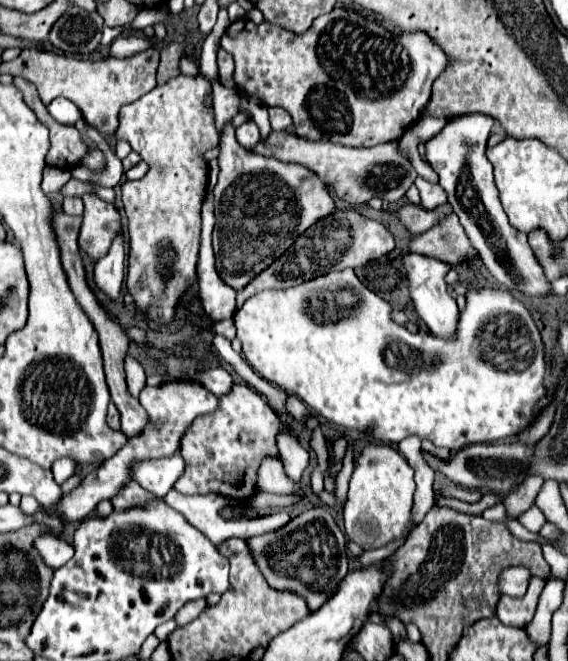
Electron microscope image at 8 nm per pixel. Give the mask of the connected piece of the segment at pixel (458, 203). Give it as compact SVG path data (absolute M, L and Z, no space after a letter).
M481 113L451 119L435 137L425 143L425 157L437 171L439 185L447 193L447 203L459 217L471 245L477 249L489 273L507 289L515 289L525 295L549 295L549 283L541 271L541 265L537 259L533 259L527 235L521 235L521 231L513 231L513 227L509 227L501 201L497 199L493 167L485 155L493 125L495 119Z

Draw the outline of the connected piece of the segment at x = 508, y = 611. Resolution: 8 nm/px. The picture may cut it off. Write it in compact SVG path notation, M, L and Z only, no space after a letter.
M533 577L531 587L527 589L527 593L521 599L501 597L495 605L495 617L503 625L525 627L525 623L529 623L529 619L533 619L533 611L537 607L537 601L539 601L539 595L541 595L543 587L545 587L545 579Z

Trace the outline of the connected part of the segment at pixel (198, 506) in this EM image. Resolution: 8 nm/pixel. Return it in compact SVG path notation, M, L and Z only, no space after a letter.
M171 489L165 499L163 499L169 507L173 507L175 511L179 511L189 523L193 523L197 529L201 529L207 539L215 545L219 545L223 539L231 537L238 537L243 539L249 539L249 537L257 537L257 535L265 535L265 533L273 533L281 527L285 527L289 521L291 521L291 515L285 513L285 511L277 511L273 515L267 515L267 517L257 517L257 519L231 519L231 521L225 521L221 519L218 511L218 502L228 502L228 497L222 495L215 495L210 493L209 495L193 495L193 497L185 497L181 493L177 493L175 489Z

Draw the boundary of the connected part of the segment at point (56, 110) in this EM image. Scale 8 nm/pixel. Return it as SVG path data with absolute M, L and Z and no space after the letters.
M59 97L53 100L48 106L49 114L58 122L74 125L82 117L78 107L68 99Z

